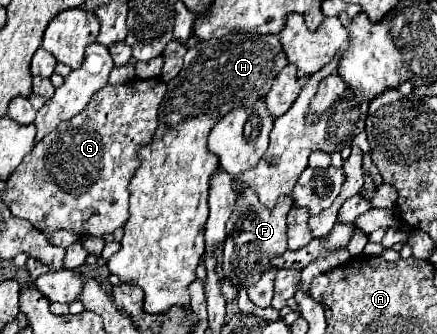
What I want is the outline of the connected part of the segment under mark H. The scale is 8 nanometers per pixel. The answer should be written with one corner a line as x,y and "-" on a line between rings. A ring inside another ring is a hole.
229,33
221,39
199,41
185,53
185,65
181,75
167,83
169,91
159,109
159,127
149,145
139,151
141,167
129,183
131,205
129,221
125,223
125,235
121,239
121,249
107,261
107,267
121,283
139,285
145,291
145,313
167,313
173,305
189,311
189,285
197,279
195,269
201,263
205,251
205,221
209,215
207,195
209,179
219,167
217,155
207,151
207,137
213,125
233,111
235,107
247,107
267,95
275,75
287,65
283,47
277,35
251,35
251,33

